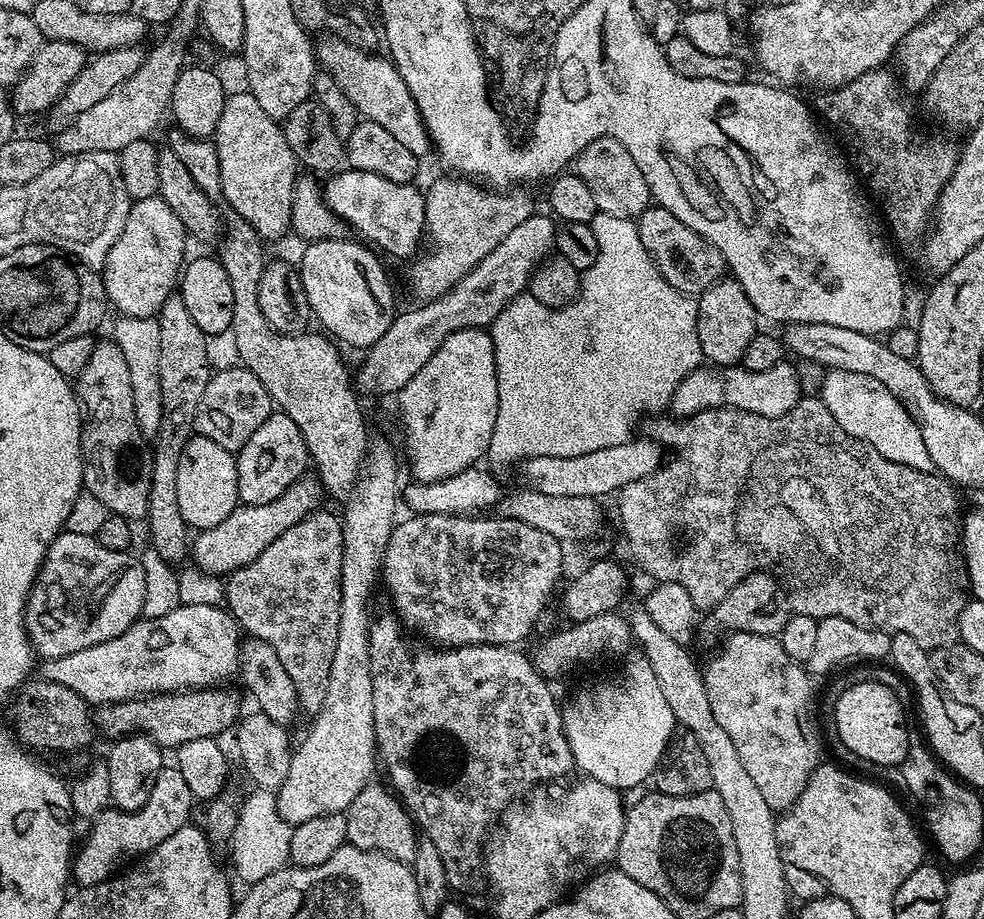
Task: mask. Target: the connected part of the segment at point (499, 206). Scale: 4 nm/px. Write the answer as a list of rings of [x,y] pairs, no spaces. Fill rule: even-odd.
[[[452,179],[456,180],[436,180],[424,192],[426,243],[408,268],[408,288],[420,302],[437,300],[449,292],[514,226],[522,226],[522,222],[534,214],[532,200],[524,193],[527,191],[485,190],[467,179]]]

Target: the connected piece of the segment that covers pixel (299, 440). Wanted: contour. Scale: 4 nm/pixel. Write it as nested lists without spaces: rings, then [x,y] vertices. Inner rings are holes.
[[[279,410],[273,411],[266,422],[262,422],[262,426],[258,426],[254,434],[250,434],[250,442],[246,442],[246,446],[242,446],[236,456],[239,503],[274,502],[294,481],[305,475],[309,464],[308,447],[294,418]]]

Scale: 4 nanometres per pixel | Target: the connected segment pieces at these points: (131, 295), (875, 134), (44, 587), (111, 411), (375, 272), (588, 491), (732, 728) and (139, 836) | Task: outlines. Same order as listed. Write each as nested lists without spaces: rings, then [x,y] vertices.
[[[159,194],[133,203],[126,218],[126,226],[122,226],[122,234],[118,234],[118,242],[110,246],[110,254],[102,269],[104,292],[108,296],[109,305],[113,309],[117,308],[120,316],[153,318],[159,313],[162,302],[166,302],[166,298],[170,298],[177,291],[178,281],[186,263],[184,240],[186,241],[186,233],[182,222],[178,222],[178,214],[174,214],[174,210],[166,206],[166,202]]]
[[[876,68],[854,78],[854,82],[844,84],[841,88],[821,91],[817,95],[820,97],[817,98],[816,104],[814,103],[814,108],[822,120],[824,115],[823,123],[828,123],[840,135],[839,143],[848,147],[847,159],[874,200],[876,195],[875,203],[878,208],[880,203],[879,211],[882,213],[883,223],[890,232],[892,227],[892,232],[898,239],[912,244],[916,239],[917,243],[929,231],[938,198],[956,169],[958,148],[940,136],[923,136],[922,133],[916,132],[915,126],[912,125],[912,112],[896,97],[896,88],[892,85],[893,73],[889,72],[884,68]]]
[[[65,530],[54,538],[24,607],[24,629],[28,631],[28,641],[37,657],[53,660],[62,658],[62,654],[86,650],[86,646],[98,646],[98,642],[110,642],[110,638],[118,638],[141,619],[146,574],[139,559],[132,555],[131,551],[106,550],[106,546],[99,544],[95,535],[89,533],[87,536],[84,532]]]
[[[105,338],[104,341],[93,343],[92,353],[89,361],[82,369],[82,374],[75,377],[74,391],[76,399],[80,401],[80,407],[86,419],[83,421],[80,429],[80,454],[84,457],[84,488],[101,504],[105,509],[105,513],[113,516],[121,516],[122,519],[129,522],[143,521],[148,515],[148,499],[150,498],[150,478],[152,477],[152,454],[149,445],[146,443],[146,438],[138,430],[138,420],[134,418],[134,390],[130,390],[130,369],[126,367],[126,357],[122,355],[122,350],[118,350],[116,341],[111,338]]]
[[[351,239],[311,241],[298,259],[298,271],[312,315],[318,324],[320,320],[319,327],[341,345],[368,350],[391,326],[397,311],[396,300],[380,265],[381,257],[371,247]]]
[[[633,437],[626,443],[594,450],[591,454],[574,455],[572,458],[532,458],[525,461],[527,485],[540,493],[555,497],[590,497],[595,500],[614,494],[630,482],[640,481],[657,471],[664,461],[663,447],[646,437]]]
[[[733,632],[723,644],[724,649],[702,668],[710,710],[714,710],[714,718],[718,718],[722,730],[730,734],[738,750],[738,758],[742,758],[742,766],[746,766],[750,778],[754,778],[762,798],[766,798],[774,810],[787,810],[800,797],[806,782],[822,760],[820,740],[812,725],[813,681],[809,673],[794,658],[790,658],[786,650],[782,650],[782,642],[775,636]]]
[[[174,766],[164,767],[150,790],[150,798],[146,798],[146,806],[133,812],[123,812],[121,808],[109,806],[91,821],[92,829],[84,845],[81,848],[79,845],[72,861],[70,872],[75,883],[77,880],[80,888],[100,884],[103,880],[112,879],[137,858],[153,852],[159,844],[166,842],[166,838],[170,838],[170,834],[174,834],[174,830],[182,830],[191,821],[188,819],[192,816],[192,804],[194,797],[190,794],[190,786],[186,786],[186,778],[182,778]]]

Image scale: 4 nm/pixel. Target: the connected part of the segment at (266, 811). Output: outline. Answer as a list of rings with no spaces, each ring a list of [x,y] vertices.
[[[255,789],[241,801],[237,811],[235,832],[230,849],[239,878],[245,884],[254,885],[262,878],[276,873],[289,863],[290,838],[293,827],[278,814],[276,795],[271,789]]]

